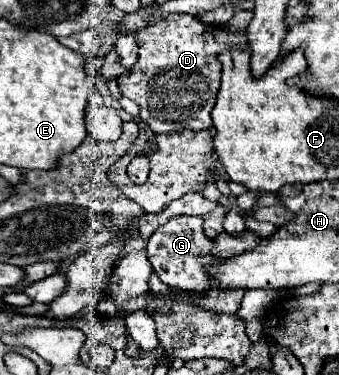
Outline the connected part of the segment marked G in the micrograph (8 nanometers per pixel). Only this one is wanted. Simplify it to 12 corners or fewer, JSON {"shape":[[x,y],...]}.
{"shape":[[174,217],[148,239],[148,261],[168,285],[222,285],[202,217]]}

